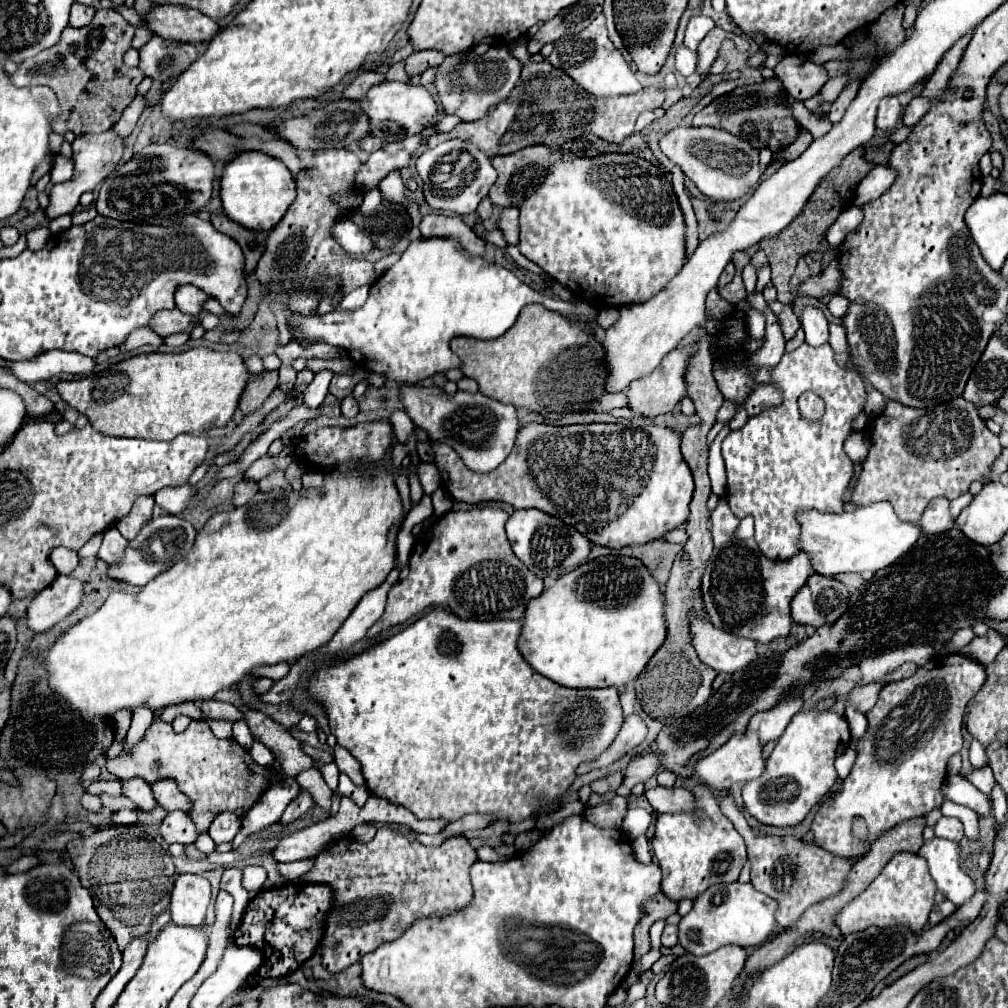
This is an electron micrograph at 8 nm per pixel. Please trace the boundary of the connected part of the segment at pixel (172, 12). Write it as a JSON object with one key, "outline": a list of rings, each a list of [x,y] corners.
{"outline":[[[159,4],[143,16],[143,24],[157,36],[177,42],[209,42],[217,32],[219,24],[187,6]]]}

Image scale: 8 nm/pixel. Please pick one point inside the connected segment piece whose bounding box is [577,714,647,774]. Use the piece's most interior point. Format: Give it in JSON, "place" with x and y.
{"place":[632,733]}

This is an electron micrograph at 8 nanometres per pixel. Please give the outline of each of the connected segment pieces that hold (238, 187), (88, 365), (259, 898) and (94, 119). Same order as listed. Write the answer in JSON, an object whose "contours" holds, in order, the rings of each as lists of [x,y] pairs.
{"contours":[[[[263,152],[237,154],[221,174],[221,202],[225,214],[251,230],[273,230],[295,200],[295,178],[287,166]]],[[[49,350],[47,354],[41,354],[27,362],[11,362],[11,372],[21,382],[27,382],[27,384],[45,380],[61,372],[83,374],[83,372],[91,372],[93,368],[95,368],[93,358],[83,356],[83,354],[63,352],[63,350]]],[[[287,884],[261,890],[245,908],[241,926],[233,932],[233,944],[253,946],[263,954],[263,964],[245,986],[257,986],[263,978],[281,978],[295,972],[321,942],[323,922],[333,902],[333,890],[323,884]]],[[[99,8],[89,26],[67,26],[57,46],[21,62],[17,72],[11,74],[9,80],[15,86],[49,86],[57,94],[61,114],[51,122],[53,132],[61,136],[69,130],[75,136],[105,132],[131,104],[137,86],[143,80],[139,68],[127,68],[123,64],[123,54],[127,48],[131,48],[133,32],[135,26],[131,26],[121,14],[117,14],[115,10]]]]}

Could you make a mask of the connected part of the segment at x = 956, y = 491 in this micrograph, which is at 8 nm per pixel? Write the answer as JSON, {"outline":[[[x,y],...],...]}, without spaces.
{"outline":[[[961,396],[951,400],[949,404],[941,404],[933,410],[909,408],[895,400],[885,400],[883,412],[877,418],[873,418],[873,422],[871,422],[869,436],[871,436],[869,456],[863,462],[863,470],[853,488],[851,502],[857,506],[869,506],[869,504],[887,500],[893,504],[895,514],[903,522],[917,522],[921,518],[923,510],[927,508],[929,500],[933,500],[937,496],[955,500],[969,490],[969,484],[973,480],[987,482],[989,470],[1001,454],[999,436],[989,432],[985,422],[979,418],[975,404],[963,400]]]}

